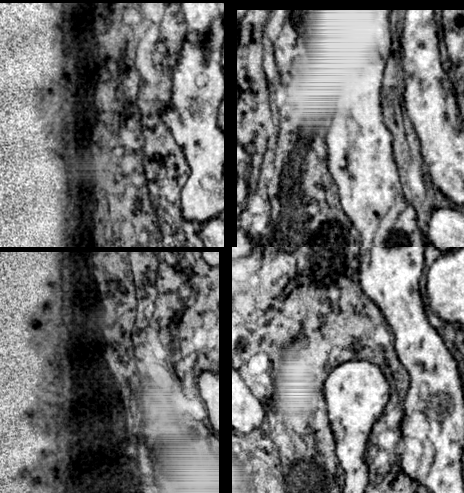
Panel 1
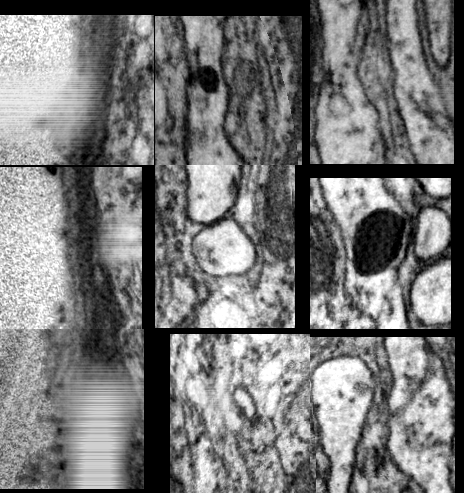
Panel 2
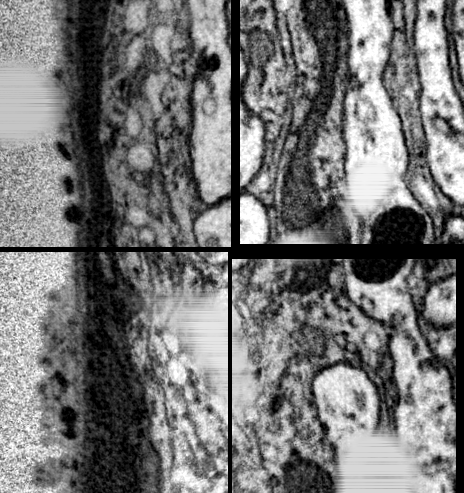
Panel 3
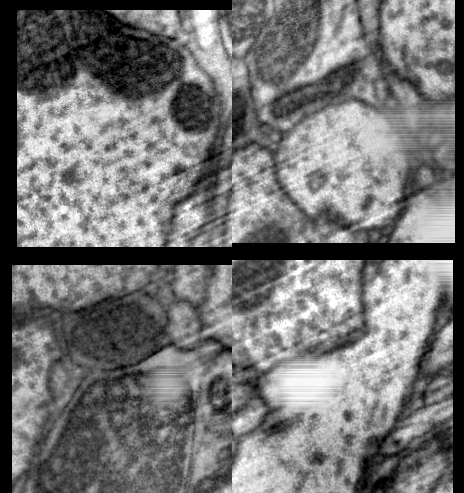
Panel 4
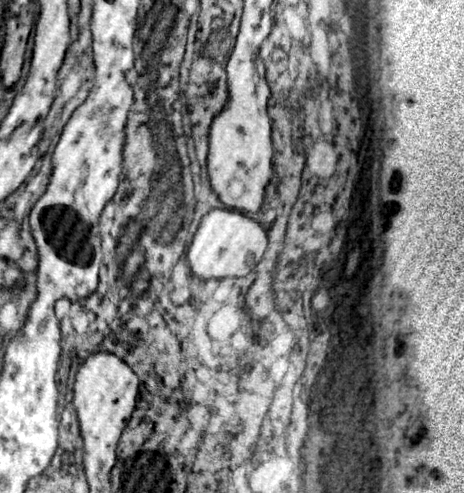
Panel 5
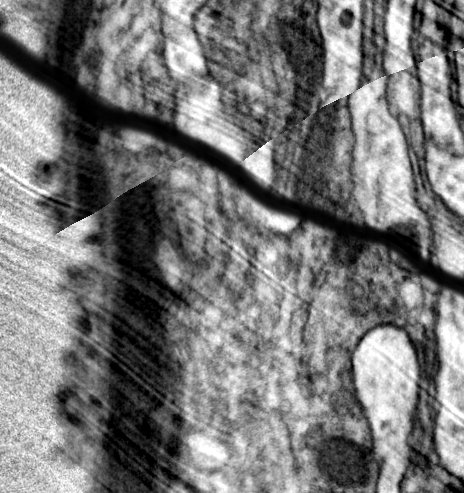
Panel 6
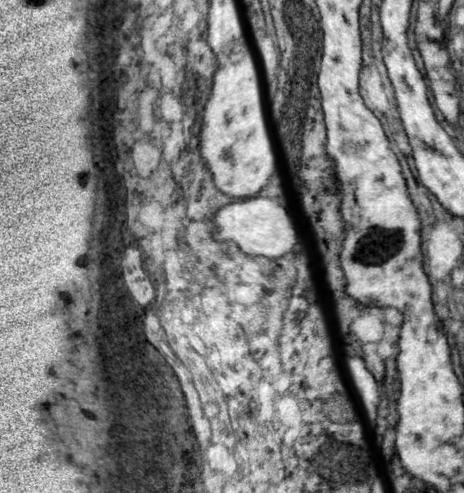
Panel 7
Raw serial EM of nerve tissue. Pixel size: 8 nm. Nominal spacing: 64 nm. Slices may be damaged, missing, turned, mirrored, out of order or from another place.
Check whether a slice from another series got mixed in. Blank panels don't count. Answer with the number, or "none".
4

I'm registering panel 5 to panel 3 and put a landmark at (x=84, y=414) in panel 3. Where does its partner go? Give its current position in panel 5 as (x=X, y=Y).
(x=380, y=416)

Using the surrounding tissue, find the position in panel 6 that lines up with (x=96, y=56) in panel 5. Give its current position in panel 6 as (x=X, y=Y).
(x=355, y=80)

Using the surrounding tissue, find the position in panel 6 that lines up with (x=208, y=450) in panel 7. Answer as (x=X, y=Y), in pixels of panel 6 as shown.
(x=197, y=435)

